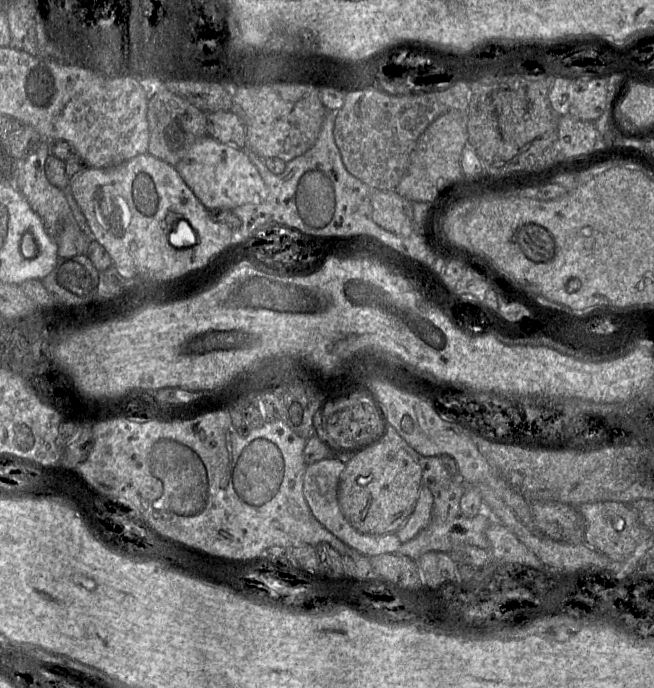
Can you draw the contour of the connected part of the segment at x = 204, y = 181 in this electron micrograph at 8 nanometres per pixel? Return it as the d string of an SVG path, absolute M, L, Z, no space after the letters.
M207 135L197 140L175 166L176 171L206 209L229 209L262 202L267 187L244 150Z

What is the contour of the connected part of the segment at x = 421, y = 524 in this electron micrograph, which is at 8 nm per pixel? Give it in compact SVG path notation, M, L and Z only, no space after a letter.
M422 485L419 491L414 511L408 517L405 524L395 533L402 543L414 538L429 523L433 508L433 495L429 488Z

